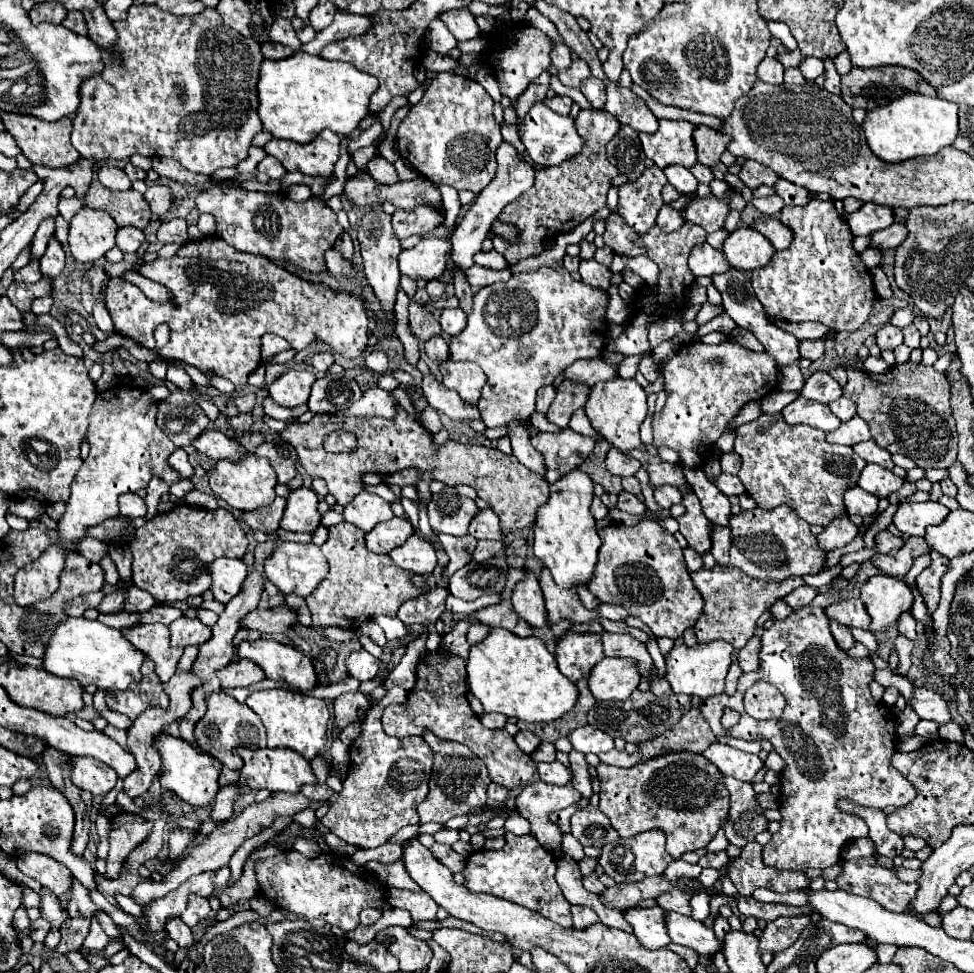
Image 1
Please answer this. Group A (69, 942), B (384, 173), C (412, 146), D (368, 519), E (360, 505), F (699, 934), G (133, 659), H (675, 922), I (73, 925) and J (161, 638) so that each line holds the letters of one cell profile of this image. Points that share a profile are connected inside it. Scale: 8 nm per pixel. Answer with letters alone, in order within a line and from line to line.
A I
B
C
D E
F H
G
J

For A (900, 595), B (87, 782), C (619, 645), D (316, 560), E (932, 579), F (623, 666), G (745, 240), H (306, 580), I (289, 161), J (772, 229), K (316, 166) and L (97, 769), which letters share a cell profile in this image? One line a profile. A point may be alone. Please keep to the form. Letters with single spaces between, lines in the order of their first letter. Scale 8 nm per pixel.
A
B L
C
D H
E
F
G
I K
J

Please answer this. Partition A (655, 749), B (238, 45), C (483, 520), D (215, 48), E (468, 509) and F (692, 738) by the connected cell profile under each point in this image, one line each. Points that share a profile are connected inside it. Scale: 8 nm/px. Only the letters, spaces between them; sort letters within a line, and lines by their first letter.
A F
B D
C
E

